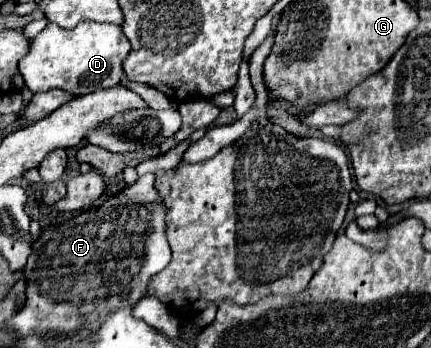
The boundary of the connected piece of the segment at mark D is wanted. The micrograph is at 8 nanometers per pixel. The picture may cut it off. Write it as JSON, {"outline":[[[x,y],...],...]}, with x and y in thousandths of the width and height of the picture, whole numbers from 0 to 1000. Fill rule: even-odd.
{"outline":[[[109,63],[109,75],[72,115],[63,161],[44,172],[44,207],[77,270],[142,253],[169,264],[174,276],[193,276],[230,253],[271,247],[285,224],[281,178],[299,155],[299,144],[304,126],[290,109],[281,75],[183,63],[174,80],[155,86]]]}

